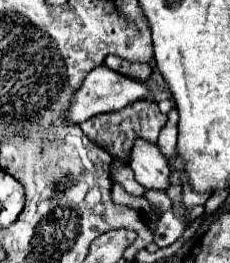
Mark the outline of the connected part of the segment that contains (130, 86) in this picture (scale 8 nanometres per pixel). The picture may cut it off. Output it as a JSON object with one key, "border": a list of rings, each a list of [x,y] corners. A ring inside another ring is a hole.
{"border":[[[101,64],[93,72],[89,72],[89,76],[81,84],[77,96],[73,96],[73,104],[69,108],[69,122],[79,124],[79,122],[83,122],[83,120],[87,120],[91,116],[97,116],[97,114],[121,110],[121,108],[145,98],[147,92],[149,92],[149,86],[145,82],[129,78],[129,76],[125,76],[121,72],[115,72],[115,70],[107,68],[105,64]]]}

